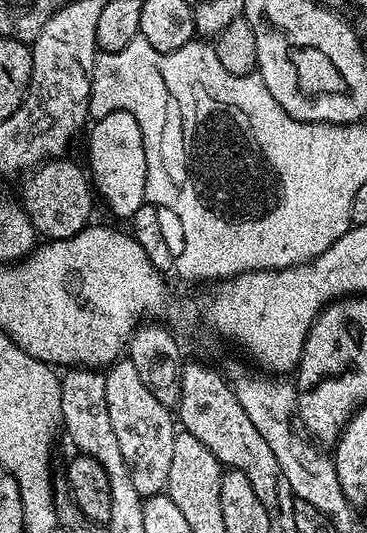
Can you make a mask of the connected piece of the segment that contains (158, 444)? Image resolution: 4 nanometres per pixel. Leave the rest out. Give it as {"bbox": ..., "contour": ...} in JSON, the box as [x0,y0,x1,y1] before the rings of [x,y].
{"bbox":[104,357,178,497],"contour":[[[128,357],[109,364],[104,377],[107,385],[107,413],[111,413],[111,429],[115,429],[115,437],[119,441],[123,461],[127,461],[131,481],[143,497],[162,494],[169,485],[171,457],[178,433],[174,412],[163,401],[157,400],[151,389],[147,389],[147,385],[143,385],[139,369],[135,369]]]}

